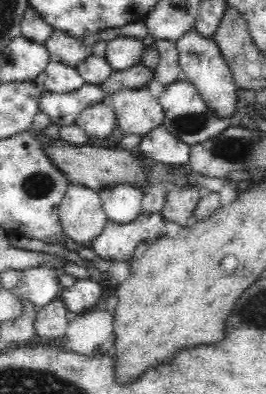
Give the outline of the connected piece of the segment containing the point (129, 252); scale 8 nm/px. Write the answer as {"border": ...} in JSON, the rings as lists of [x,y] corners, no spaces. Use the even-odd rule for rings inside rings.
{"border":[[[141,212],[139,215],[134,222],[128,224],[106,222],[100,236],[91,244],[100,260],[127,260],[130,265],[141,248],[142,240],[156,240],[165,236],[166,221],[161,214],[145,216]]]}

